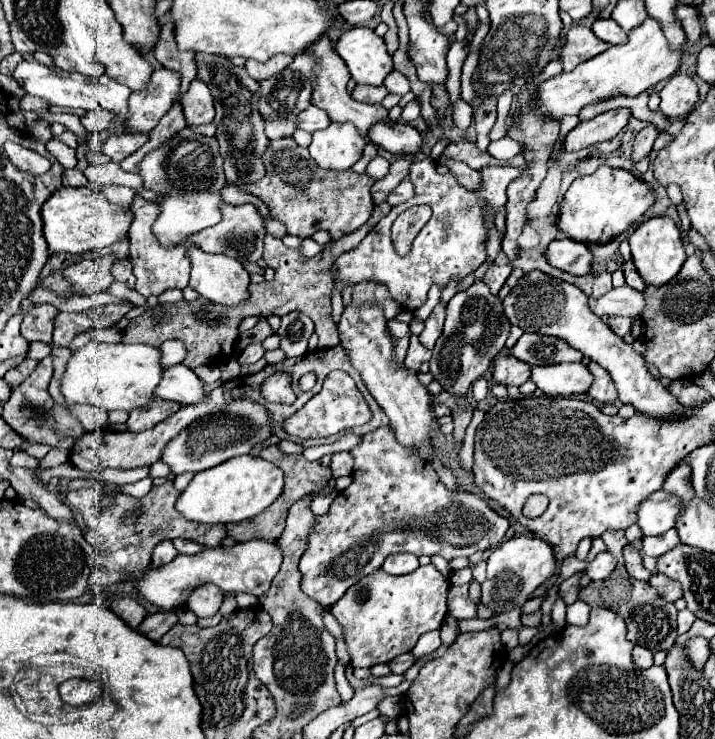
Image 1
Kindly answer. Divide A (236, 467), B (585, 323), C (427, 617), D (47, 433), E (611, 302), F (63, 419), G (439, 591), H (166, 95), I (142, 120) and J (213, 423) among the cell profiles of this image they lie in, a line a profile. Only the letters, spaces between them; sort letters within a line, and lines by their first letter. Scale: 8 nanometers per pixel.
A
B
C G
D F
E
H I
J

